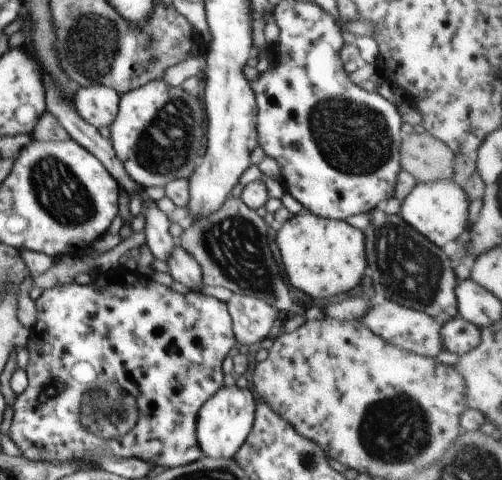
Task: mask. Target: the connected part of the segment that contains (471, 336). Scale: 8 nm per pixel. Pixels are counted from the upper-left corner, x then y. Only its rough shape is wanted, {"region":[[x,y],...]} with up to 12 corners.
{"region":[[460,316],[441,325],[443,348],[460,356],[476,348],[481,329]]}

